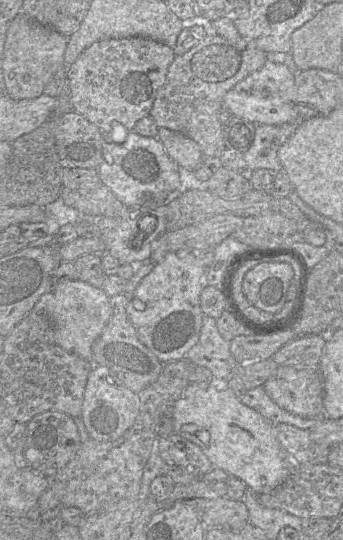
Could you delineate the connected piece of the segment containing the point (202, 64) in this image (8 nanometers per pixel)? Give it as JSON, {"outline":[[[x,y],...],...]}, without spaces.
{"outline":[[[218,34],[206,36],[189,51],[174,58],[149,116],[159,128],[167,128],[193,139],[204,155],[220,157],[226,149],[223,125],[218,119],[223,98],[239,81],[260,69],[267,60],[267,52],[259,49],[252,40],[228,40]]]}

